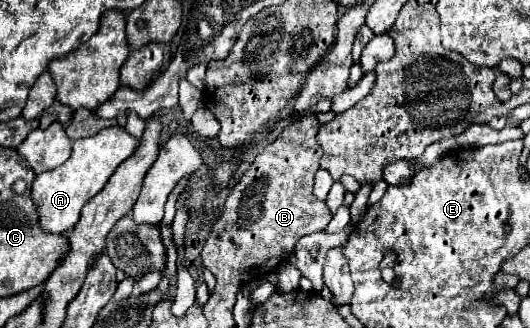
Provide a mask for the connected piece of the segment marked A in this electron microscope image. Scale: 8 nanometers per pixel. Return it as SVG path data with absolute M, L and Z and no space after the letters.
M119 125L101 129L93 137L77 139L73 143L71 157L63 165L55 167L51 171L39 173L33 181L31 195L33 195L33 201L37 203L41 229L49 231L49 233L65 233L65 231L73 229L73 225L79 221L81 207L103 189L103 185L113 175L117 165L123 163L129 155L133 155L137 145L139 145L139 139L131 137Z

